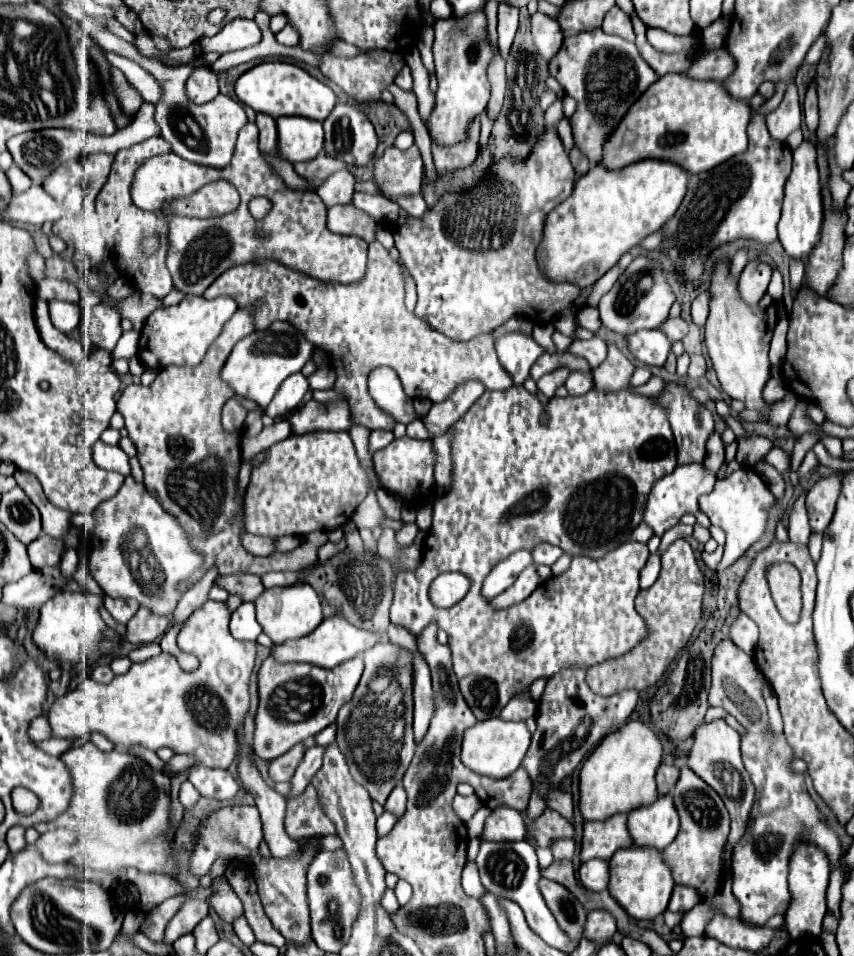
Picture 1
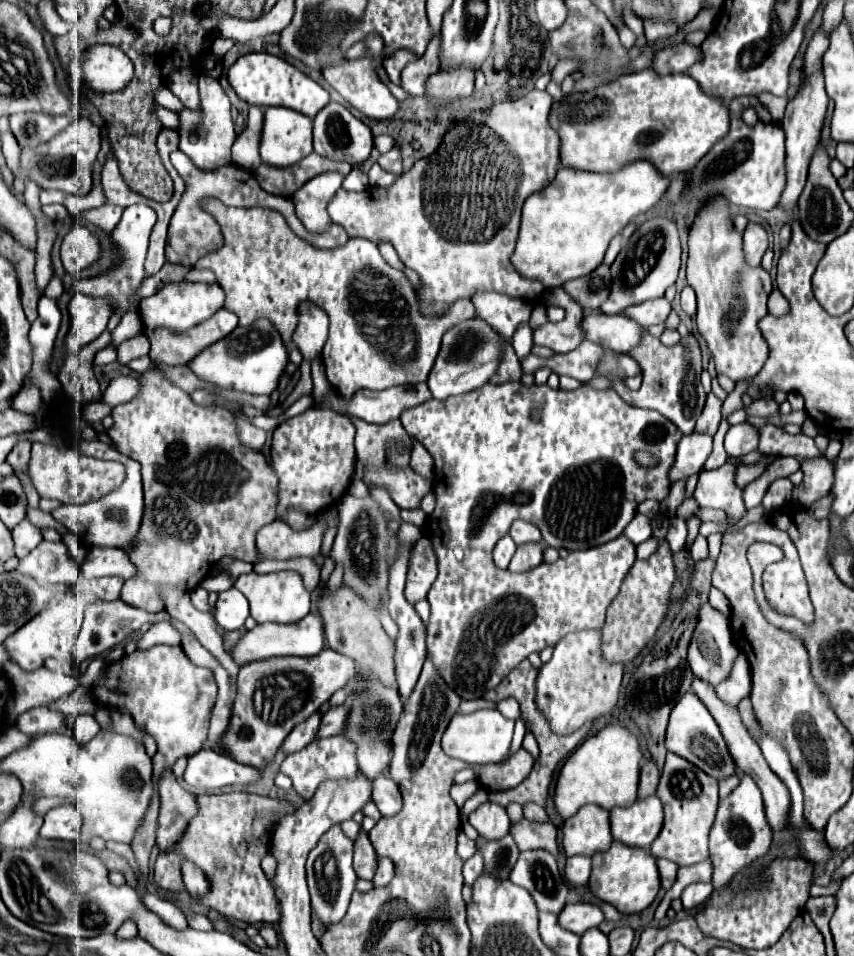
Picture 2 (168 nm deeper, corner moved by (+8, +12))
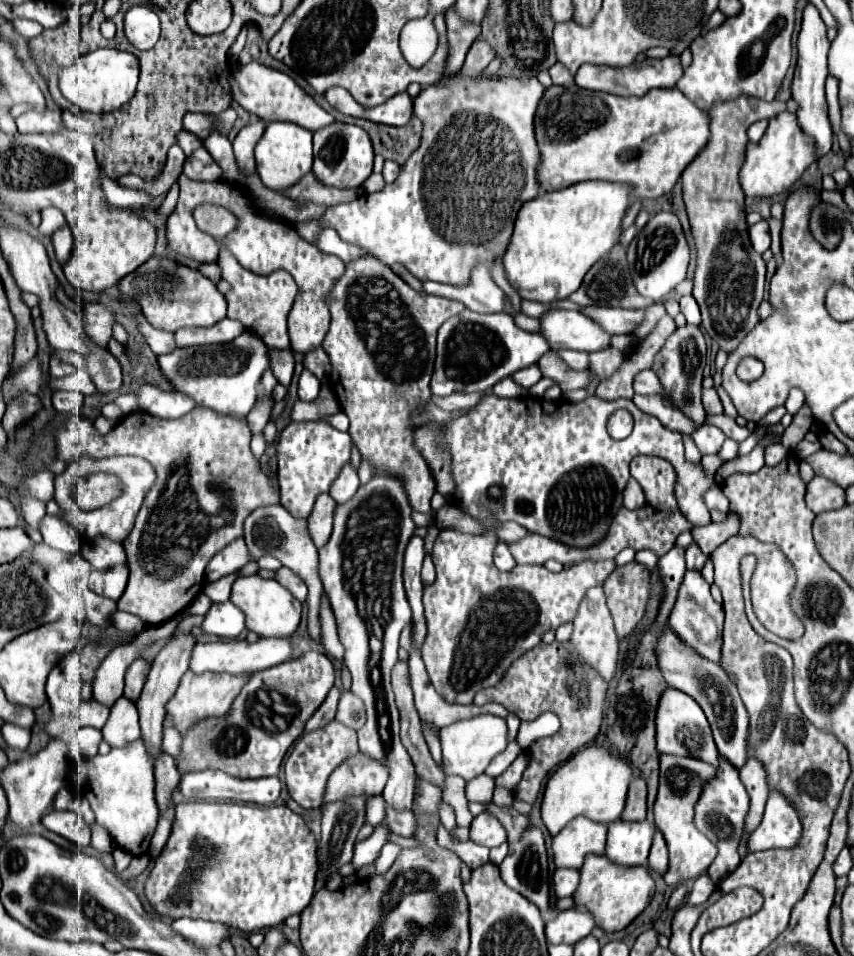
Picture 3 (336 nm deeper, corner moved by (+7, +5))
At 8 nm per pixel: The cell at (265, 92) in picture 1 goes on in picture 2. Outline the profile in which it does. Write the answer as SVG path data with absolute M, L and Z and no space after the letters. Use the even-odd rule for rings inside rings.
M252 52L252 54L240 56L228 70L228 82L238 94L238 98L248 104L288 106L310 118L314 118L330 102L328 92L318 82L314 82L308 74L304 74L284 58L266 54L266 52Z

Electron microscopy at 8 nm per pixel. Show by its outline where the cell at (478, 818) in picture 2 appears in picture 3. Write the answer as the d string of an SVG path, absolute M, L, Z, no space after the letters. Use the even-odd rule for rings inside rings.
M481 813L473 819L471 823L471 831L469 831L469 839L477 845L485 845L485 847L499 847L501 843L507 841L507 833L503 829L503 825L487 813Z

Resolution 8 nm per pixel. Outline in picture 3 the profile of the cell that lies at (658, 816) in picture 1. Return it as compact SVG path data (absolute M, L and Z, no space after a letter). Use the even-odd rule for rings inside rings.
M613 821L609 823L605 857L611 863L623 867L647 865L647 855L651 849L653 835L655 835L655 827L649 821L641 821L641 823Z

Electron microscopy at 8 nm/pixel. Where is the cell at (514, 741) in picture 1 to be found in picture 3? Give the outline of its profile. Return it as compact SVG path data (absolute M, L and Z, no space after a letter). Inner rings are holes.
M477 715L473 719L457 721L449 727L439 729L441 747L443 747L443 771L445 775L459 775L465 781L481 775L491 759L507 747L507 725L505 719L495 715Z

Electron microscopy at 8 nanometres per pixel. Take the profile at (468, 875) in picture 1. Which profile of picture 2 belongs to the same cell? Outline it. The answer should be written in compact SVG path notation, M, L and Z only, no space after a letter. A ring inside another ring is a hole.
M464 832L458 834L458 856L466 862L468 858L472 858L476 852L476 842L474 840L468 840Z

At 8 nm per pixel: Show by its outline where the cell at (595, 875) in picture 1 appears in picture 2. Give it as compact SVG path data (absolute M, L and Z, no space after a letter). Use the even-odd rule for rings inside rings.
M572 856L566 860L566 878L572 886L584 886L590 880L592 860L588 856Z

